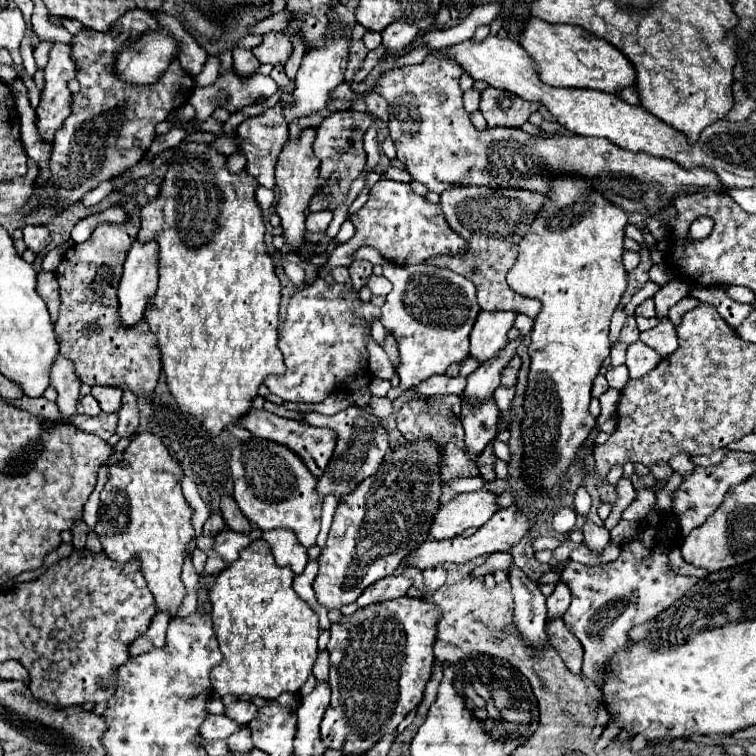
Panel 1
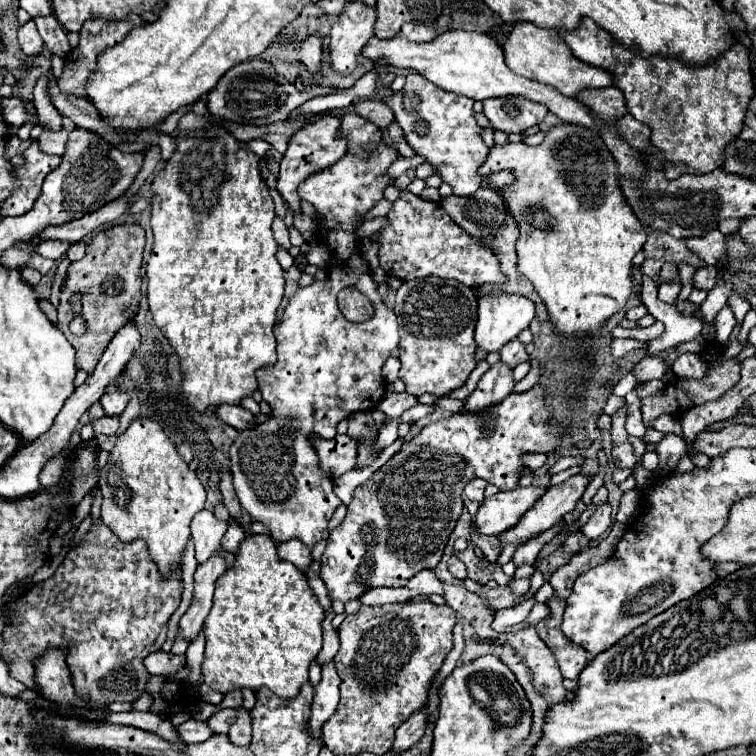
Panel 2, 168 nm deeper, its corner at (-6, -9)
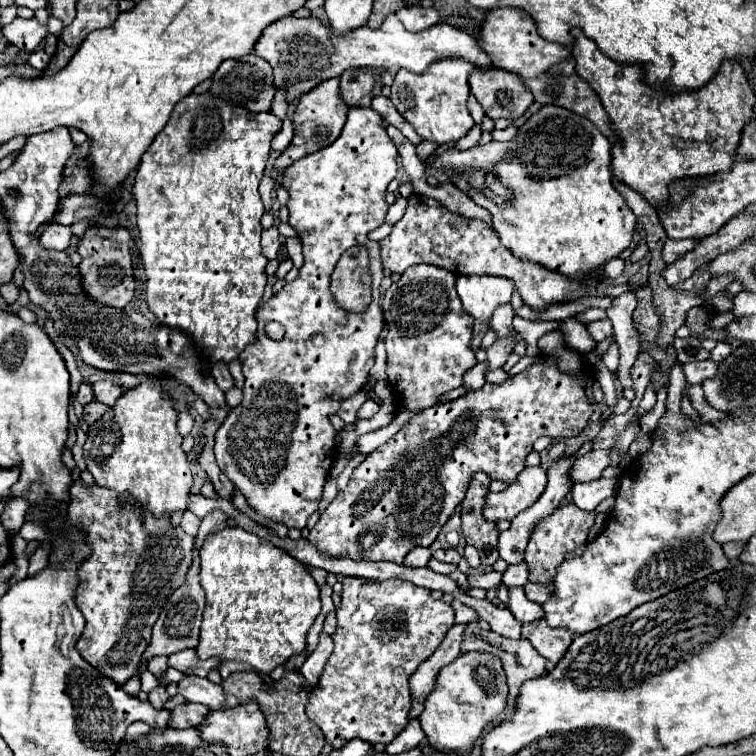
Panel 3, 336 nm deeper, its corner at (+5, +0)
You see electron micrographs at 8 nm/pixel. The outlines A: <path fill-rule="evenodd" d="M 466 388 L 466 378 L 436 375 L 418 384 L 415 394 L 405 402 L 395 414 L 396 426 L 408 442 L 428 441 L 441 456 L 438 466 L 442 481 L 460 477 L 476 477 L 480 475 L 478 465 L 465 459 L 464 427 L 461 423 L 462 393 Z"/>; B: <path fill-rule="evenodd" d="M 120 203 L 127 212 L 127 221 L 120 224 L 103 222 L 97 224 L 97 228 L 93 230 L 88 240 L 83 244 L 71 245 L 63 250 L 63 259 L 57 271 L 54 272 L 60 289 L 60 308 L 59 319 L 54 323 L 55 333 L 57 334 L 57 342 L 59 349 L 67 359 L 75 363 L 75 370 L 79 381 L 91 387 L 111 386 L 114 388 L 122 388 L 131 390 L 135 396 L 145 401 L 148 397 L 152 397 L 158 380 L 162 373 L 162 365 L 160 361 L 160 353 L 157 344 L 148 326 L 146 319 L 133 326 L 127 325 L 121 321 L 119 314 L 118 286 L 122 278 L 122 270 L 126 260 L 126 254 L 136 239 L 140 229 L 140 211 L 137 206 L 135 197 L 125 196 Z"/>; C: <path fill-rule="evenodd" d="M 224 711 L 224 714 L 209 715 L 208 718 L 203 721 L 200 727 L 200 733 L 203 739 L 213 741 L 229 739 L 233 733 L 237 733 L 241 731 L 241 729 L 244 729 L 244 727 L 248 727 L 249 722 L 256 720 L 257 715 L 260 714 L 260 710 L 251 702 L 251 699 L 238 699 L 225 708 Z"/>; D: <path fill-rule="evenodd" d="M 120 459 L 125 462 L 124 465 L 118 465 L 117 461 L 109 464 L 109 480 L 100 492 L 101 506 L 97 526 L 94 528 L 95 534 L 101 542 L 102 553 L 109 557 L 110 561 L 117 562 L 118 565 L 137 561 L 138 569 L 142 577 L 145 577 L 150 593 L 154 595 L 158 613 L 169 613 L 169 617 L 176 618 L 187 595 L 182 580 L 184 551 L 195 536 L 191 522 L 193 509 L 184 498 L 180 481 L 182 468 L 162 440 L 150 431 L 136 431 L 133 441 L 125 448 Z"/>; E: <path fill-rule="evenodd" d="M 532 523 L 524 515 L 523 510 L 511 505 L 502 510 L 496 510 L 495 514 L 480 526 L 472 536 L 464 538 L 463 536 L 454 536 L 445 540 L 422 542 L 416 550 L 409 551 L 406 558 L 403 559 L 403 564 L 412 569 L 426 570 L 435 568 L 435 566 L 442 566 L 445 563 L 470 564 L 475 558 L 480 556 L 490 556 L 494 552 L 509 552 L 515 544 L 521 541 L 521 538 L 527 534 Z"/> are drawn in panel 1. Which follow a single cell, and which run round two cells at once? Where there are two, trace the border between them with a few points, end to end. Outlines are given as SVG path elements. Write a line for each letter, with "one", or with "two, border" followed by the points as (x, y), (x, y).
A: two, border (416, 395), (427, 396), (455, 393), (461, 397)
B: one
C: two, border (224, 712), (234, 720), (244, 726)
D: one
E: one

